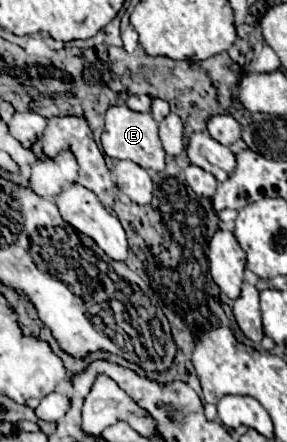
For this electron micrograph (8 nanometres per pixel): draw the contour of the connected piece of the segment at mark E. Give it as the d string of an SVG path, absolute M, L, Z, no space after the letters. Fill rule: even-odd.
M111 106L105 114L105 128L101 134L103 154L119 160L131 160L145 170L161 172L165 168L165 152L157 134L157 122L151 114L131 112L127 106Z

